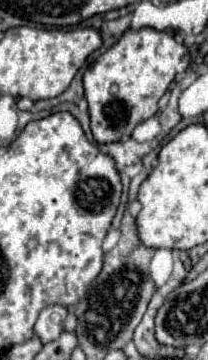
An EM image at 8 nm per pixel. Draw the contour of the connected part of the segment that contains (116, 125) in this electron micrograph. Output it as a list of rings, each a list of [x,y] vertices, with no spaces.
[[[139,28],[139,30],[127,30],[117,44],[113,44],[105,54],[99,56],[99,60],[87,68],[83,76],[85,86],[85,98],[89,102],[89,116],[91,116],[91,130],[97,142],[115,142],[123,136],[129,136],[133,128],[157,114],[157,102],[161,96],[169,90],[171,82],[177,74],[186,72],[191,64],[191,54],[183,42],[179,42],[171,32],[159,32],[155,28]]]

